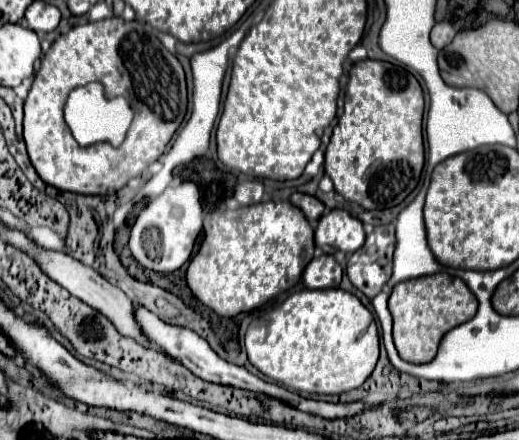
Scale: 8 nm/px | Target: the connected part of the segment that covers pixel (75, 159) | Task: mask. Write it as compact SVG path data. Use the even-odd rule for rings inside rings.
M109 17L89 21L59 35L51 49L43 55L41 67L35 73L31 91L25 99L23 137L31 165L37 175L59 191L81 195L113 195L129 179L141 175L157 161L187 111L187 85L181 63L169 53L155 33L143 21L125 21ZM175 79L175 97L173 95ZM97 81L105 89L105 97L125 97L133 111L133 123L127 139L115 149L110 143L79 147L69 135L63 119L67 95L79 87Z

